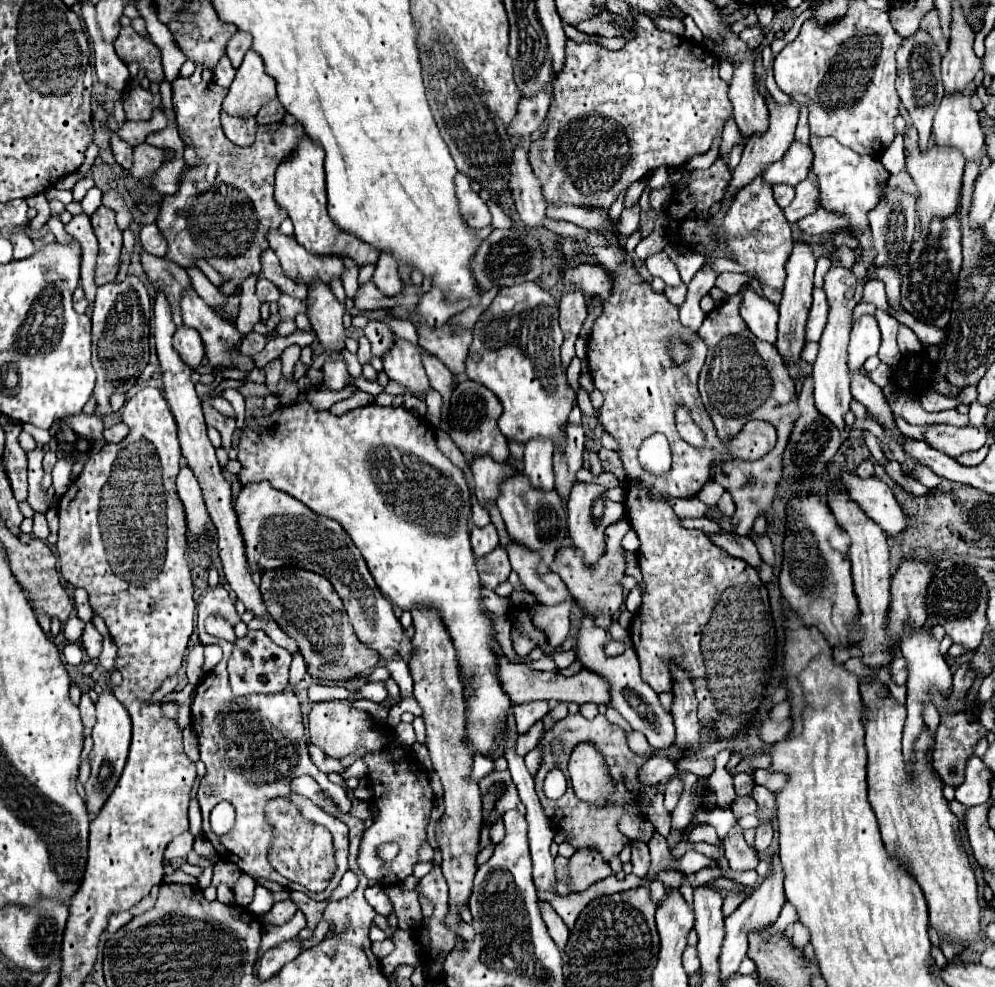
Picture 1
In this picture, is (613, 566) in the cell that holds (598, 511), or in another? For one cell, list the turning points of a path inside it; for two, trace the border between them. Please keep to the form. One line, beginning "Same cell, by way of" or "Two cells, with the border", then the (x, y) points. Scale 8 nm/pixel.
Two cells, with the border (570, 545), (582, 553), (585, 565), (592, 567), (606, 553), (606, 528), (624, 518)

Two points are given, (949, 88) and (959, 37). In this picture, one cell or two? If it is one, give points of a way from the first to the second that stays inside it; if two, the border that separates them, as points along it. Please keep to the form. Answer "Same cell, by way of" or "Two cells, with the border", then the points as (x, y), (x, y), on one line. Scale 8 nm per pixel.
Same cell, by way of (957, 63)

